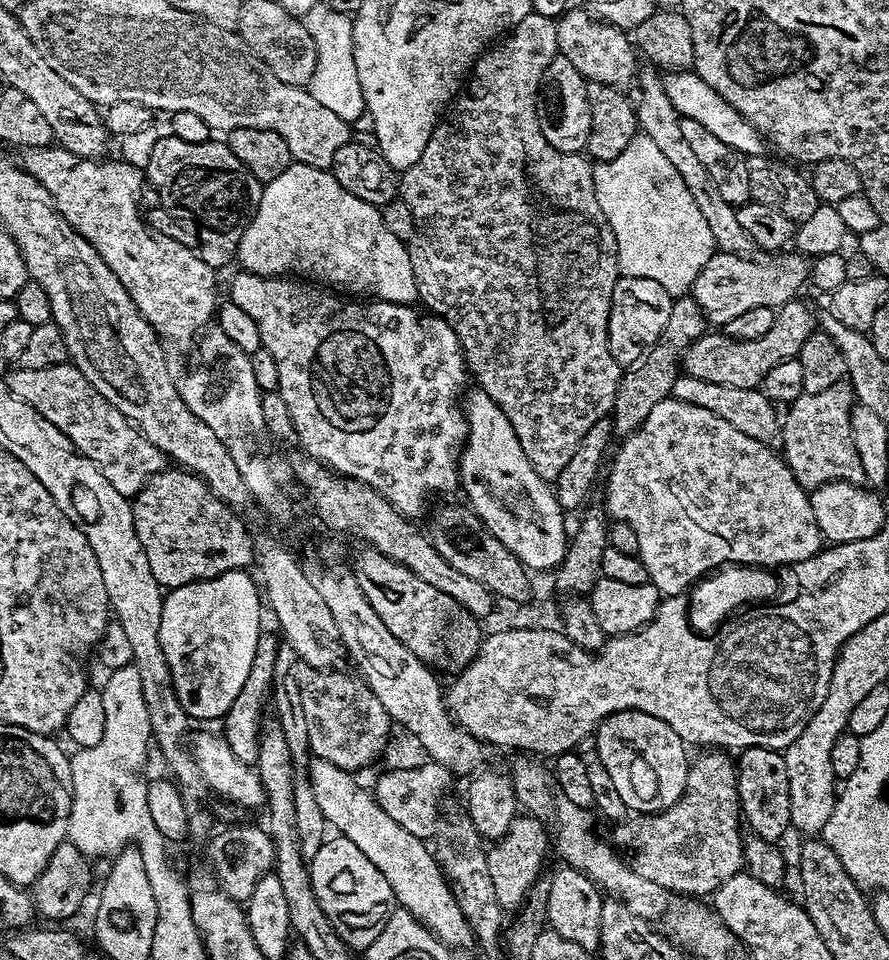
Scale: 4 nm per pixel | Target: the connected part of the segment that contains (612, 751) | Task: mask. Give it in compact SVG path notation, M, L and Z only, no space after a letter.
M622 710L610 714L597 726L594 733L596 740L595 759L606 766L606 774L614 782L622 802L626 802L629 813L643 814L645 812L665 812L684 792L686 778L690 767L689 749L682 738L662 722L662 718L654 718L654 714L642 714L638 710Z

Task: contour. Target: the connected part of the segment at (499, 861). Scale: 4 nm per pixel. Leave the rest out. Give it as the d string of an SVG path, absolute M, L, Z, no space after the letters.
M518 814L510 824L510 830L502 839L495 841L489 848L487 854L487 865L490 878L493 879L494 894L498 898L500 908L506 912L517 911L526 901L526 895L531 891L536 881L543 875L542 866L546 860L546 854L550 852L550 836L547 827L536 817L527 814Z

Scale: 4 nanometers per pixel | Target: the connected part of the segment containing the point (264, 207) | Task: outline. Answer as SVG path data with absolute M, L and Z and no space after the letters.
M293 162L286 170L282 170L282 174L278 174L278 178L274 178L269 184L263 185L263 190L262 198L258 202L258 210L254 214L252 221L246 226L246 230L240 239L240 244L235 250L238 264L240 260L239 267L243 271L253 272L259 276L288 276L291 274L293 277L307 278L309 281L319 282L324 286L337 284L338 287L345 288L348 291L345 293L351 294L356 298L375 298L385 300L386 302L394 302L395 304L412 304L417 299L418 289L416 287L416 279L414 278L414 270L412 269L410 254L408 253L405 241L394 238L394 234L390 234L390 230L386 230L386 222L382 222L379 207L367 204L361 198L356 198L354 194L348 193L332 177L331 171Z

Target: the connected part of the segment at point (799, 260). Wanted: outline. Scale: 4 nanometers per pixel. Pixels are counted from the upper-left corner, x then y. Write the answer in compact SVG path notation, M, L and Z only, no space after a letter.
M795 250L773 255L768 260L751 260L753 257L739 252L716 251L702 266L698 278L690 286L690 295L696 299L709 325L722 326L730 318L738 318L745 310L754 306L778 309L786 302L801 295L800 287L810 280L810 260L807 255Z

